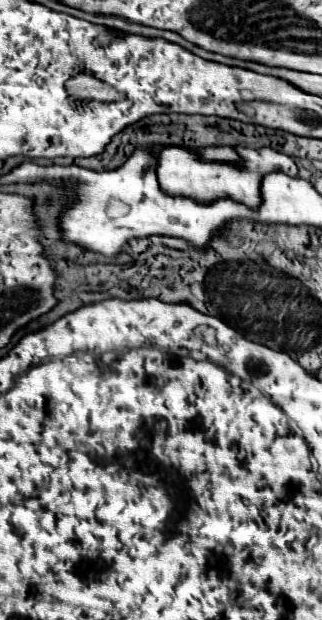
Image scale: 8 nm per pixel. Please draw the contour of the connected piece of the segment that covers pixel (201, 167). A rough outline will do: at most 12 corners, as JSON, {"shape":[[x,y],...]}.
{"shape":[[164,147],[158,181],[170,195],[260,205],[266,173],[298,175],[270,147],[236,147],[240,165]]}

